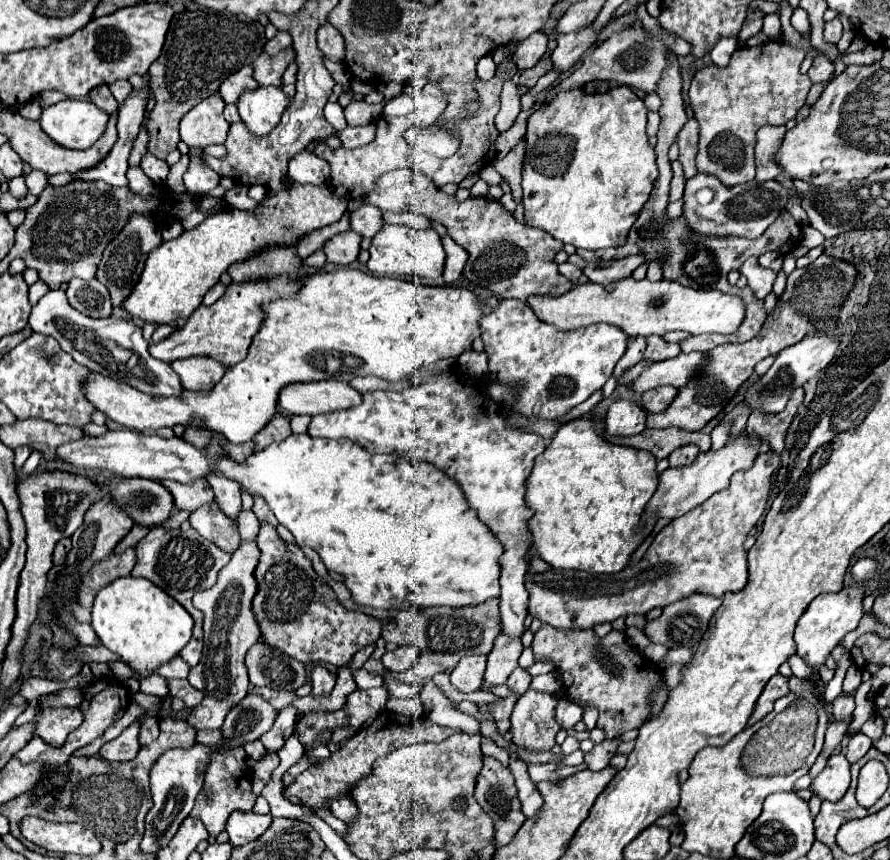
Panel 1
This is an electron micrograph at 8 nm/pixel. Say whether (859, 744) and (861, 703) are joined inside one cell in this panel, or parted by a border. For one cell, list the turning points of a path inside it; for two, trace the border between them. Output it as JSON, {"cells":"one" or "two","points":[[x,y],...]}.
{"cells":"two","points":[[844,753],[847,749],[847,744],[849,744],[849,740],[851,740],[851,738],[853,738],[853,736],[855,736],[857,732],[860,732]]}

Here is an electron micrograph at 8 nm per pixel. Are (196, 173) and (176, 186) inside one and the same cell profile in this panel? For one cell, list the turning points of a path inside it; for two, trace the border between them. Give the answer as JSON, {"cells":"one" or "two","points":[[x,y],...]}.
{"cells":"two","points":[[186,191],[186,186],[183,182],[183,174],[185,174],[187,168],[189,167],[188,154]]}

